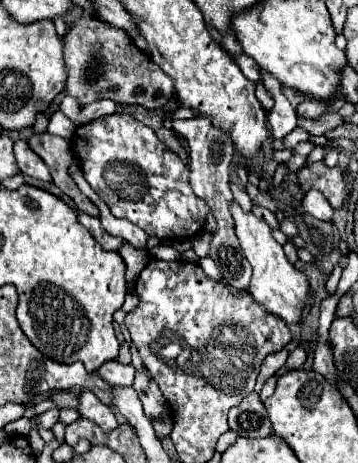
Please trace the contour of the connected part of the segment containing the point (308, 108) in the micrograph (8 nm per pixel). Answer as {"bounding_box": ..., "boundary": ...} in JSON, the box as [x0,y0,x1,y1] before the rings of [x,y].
{"bounding_box":[296,100,326,120],"boundary":[[[304,100],[304,102],[296,108],[298,118],[306,118],[306,120],[316,120],[316,118],[320,118],[324,112],[326,112],[326,106],[322,106],[322,102],[310,102],[310,100]]]}

